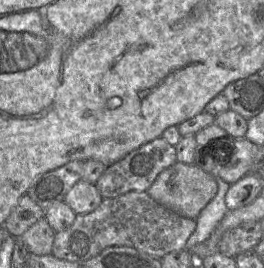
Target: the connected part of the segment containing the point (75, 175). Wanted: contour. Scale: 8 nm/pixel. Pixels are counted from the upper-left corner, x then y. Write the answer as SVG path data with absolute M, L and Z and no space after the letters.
M74 160L48 171L33 182L26 194L43 210L63 201L68 191L82 179L84 161Z

